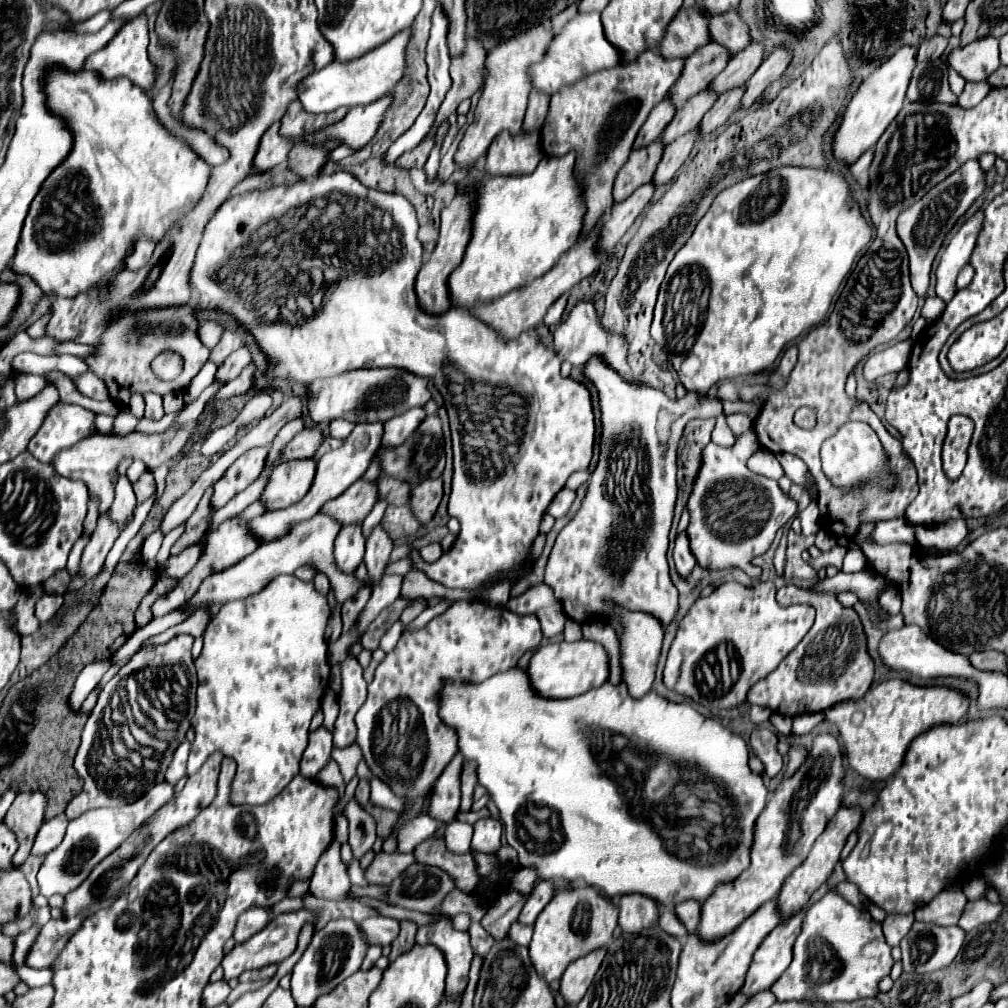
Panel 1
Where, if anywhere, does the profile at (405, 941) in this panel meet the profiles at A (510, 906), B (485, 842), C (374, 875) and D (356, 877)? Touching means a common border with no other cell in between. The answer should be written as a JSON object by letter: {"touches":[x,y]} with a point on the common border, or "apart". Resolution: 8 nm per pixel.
{"A":"apart","B":"apart","C":"apart","D":"apart"}

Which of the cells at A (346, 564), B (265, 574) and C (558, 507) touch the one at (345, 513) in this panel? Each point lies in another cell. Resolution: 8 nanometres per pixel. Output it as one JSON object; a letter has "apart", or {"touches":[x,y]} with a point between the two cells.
{"A":{"touches":[351,523]},"B":{"touches":[332,516]},"C":"apart"}

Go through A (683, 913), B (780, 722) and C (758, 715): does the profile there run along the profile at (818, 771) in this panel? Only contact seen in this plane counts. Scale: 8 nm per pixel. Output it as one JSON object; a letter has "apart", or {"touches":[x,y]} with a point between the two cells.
{"A":{"touches":[699,918]},"B":"apart","C":"apart"}

